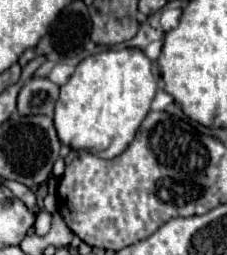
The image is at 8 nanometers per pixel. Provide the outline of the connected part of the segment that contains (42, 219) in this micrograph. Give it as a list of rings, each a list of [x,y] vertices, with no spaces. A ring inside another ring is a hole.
[[[40,211],[35,222],[35,233],[39,236],[46,235],[51,228],[52,215],[46,211]]]

